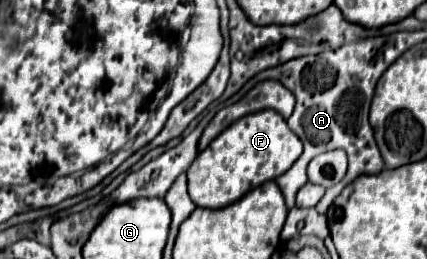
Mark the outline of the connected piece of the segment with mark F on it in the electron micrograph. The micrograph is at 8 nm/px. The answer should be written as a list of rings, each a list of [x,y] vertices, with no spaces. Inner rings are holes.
[[[268,109],[268,111],[258,111],[258,113],[252,113],[252,115],[246,115],[246,117],[238,119],[236,123],[232,123],[228,129],[224,129],[206,147],[206,151],[202,151],[194,159],[194,163],[188,169],[188,191],[190,191],[190,197],[192,197],[192,201],[198,207],[222,209],[222,207],[232,205],[234,201],[238,201],[244,193],[260,187],[266,181],[274,181],[276,177],[286,173],[294,165],[294,161],[300,157],[300,153],[302,153],[302,143],[290,131],[290,127],[286,125],[286,121],[282,119],[280,113]]]

